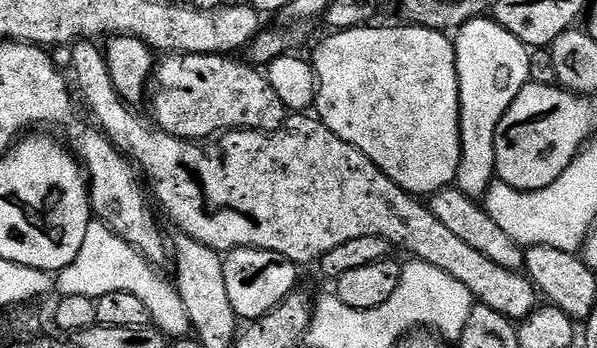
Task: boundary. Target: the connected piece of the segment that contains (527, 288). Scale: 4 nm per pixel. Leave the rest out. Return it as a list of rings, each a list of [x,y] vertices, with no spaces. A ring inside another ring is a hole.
[[[78,40],[76,43],[72,45],[71,48],[71,69],[73,68],[73,76],[71,72],[71,80],[72,83],[75,85],[76,91],[79,93],[81,91],[81,96],[83,99],[85,99],[85,104],[87,107],[90,108],[91,111],[93,111],[93,116],[97,121],[95,121],[96,127],[100,129],[100,131],[104,132],[106,136],[108,136],[109,140],[117,147],[118,152],[122,154],[127,154],[128,159],[132,161],[134,165],[139,169],[141,167],[141,172],[143,175],[145,175],[145,182],[143,178],[143,184],[144,187],[147,189],[148,195],[152,197],[154,196],[155,199],[158,200],[159,203],[161,203],[161,208],[163,211],[166,212],[167,215],[170,216],[171,219],[173,219],[173,224],[175,227],[178,229],[176,230],[180,235],[183,236],[189,236],[192,238],[195,242],[199,242],[203,246],[207,246],[210,250],[213,252],[216,252],[218,254],[224,254],[227,252],[234,252],[236,248],[258,248],[259,250],[271,250],[275,254],[279,254],[284,260],[289,260],[292,264],[296,264],[298,266],[304,266],[304,264],[309,264],[312,262],[317,262],[320,261],[321,256],[323,254],[327,254],[327,250],[335,250],[335,246],[343,246],[343,242],[352,242],[354,238],[383,238],[389,245],[391,245],[394,249],[397,248],[402,248],[403,251],[406,252],[407,255],[406,257],[415,259],[415,260],[422,260],[425,263],[430,263],[431,266],[435,266],[436,269],[438,270],[443,270],[444,273],[446,274],[451,274],[452,278],[455,278],[456,281],[463,283],[464,286],[467,286],[467,290],[471,292],[473,295],[474,301],[476,303],[482,304],[483,306],[491,306],[491,310],[497,310],[499,314],[503,315],[506,317],[506,319],[514,321],[514,322],[520,322],[523,320],[526,320],[527,317],[530,316],[531,313],[533,313],[534,308],[538,307],[539,304],[539,293],[536,288],[534,288],[533,283],[529,281],[529,277],[522,274],[521,272],[512,272],[511,270],[507,270],[503,266],[495,266],[495,262],[491,262],[491,258],[483,258],[483,254],[479,254],[479,250],[475,250],[471,246],[467,246],[467,242],[463,242],[459,238],[455,238],[455,234],[451,234],[451,230],[447,230],[447,226],[443,226],[443,222],[439,222],[439,218],[435,218],[435,214],[431,214],[429,208],[422,203],[418,197],[414,196],[412,192],[404,192],[400,186],[395,183],[391,178],[387,178],[387,174],[383,174],[373,163],[371,162],[371,158],[367,158],[360,152],[359,150],[355,150],[355,146],[351,146],[347,142],[343,142],[343,138],[339,138],[335,134],[331,134],[331,130],[327,130],[327,126],[318,118],[316,115],[313,114],[293,114],[286,119],[285,125],[283,125],[282,128],[279,130],[275,130],[274,132],[251,132],[248,130],[234,130],[231,132],[224,133],[220,138],[214,139],[212,142],[206,143],[204,146],[202,146],[200,143],[194,142],[192,140],[180,140],[179,138],[175,138],[174,136],[169,136],[165,132],[161,131],[160,128],[154,126],[152,123],[147,124],[141,117],[136,116],[134,109],[130,107],[130,105],[125,103],[125,100],[123,97],[120,96],[120,94],[117,93],[115,90],[115,86],[111,82],[111,74],[107,70],[107,62],[105,61],[105,53],[102,51],[100,47],[96,48],[98,45],[94,43],[92,40]]]

